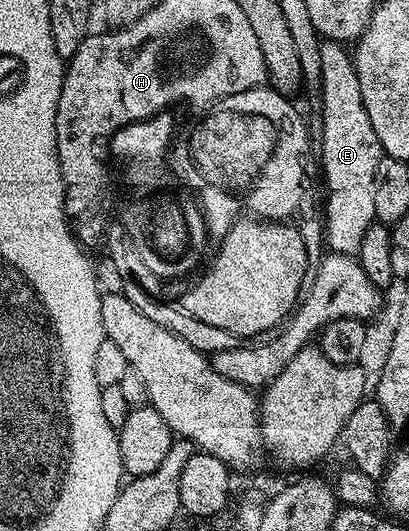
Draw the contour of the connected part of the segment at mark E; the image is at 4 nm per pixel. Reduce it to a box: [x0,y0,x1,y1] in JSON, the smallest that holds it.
[319,39,384,256]

